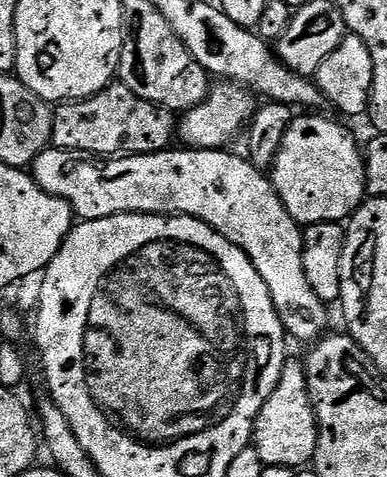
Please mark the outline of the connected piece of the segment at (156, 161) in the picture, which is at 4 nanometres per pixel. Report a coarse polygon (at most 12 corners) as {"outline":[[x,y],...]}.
{"outline":[[50,146],[31,175],[81,222],[193,216],[259,270],[292,339],[330,309],[302,225],[244,155],[98,158]]}

